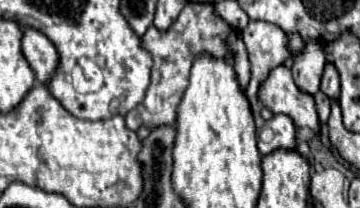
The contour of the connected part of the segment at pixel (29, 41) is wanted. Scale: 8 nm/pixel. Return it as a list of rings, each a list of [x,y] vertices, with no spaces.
[[[34,28],[22,30],[22,54],[34,70],[38,82],[44,84],[52,78],[58,64],[58,52],[42,32]]]

